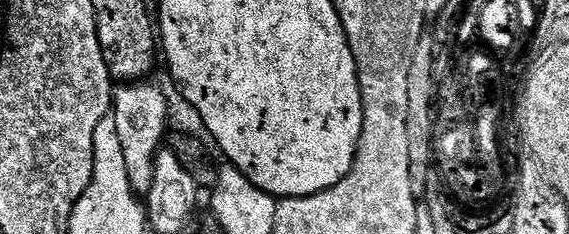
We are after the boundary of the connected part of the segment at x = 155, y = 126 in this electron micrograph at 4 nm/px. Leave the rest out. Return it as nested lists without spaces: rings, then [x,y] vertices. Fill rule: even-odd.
[[[129,81],[118,86],[113,93],[111,116],[115,121],[119,145],[122,146],[123,170],[134,188],[144,188],[153,177],[153,160],[157,156],[161,138],[165,135],[165,118],[169,103],[165,95],[150,81]]]

